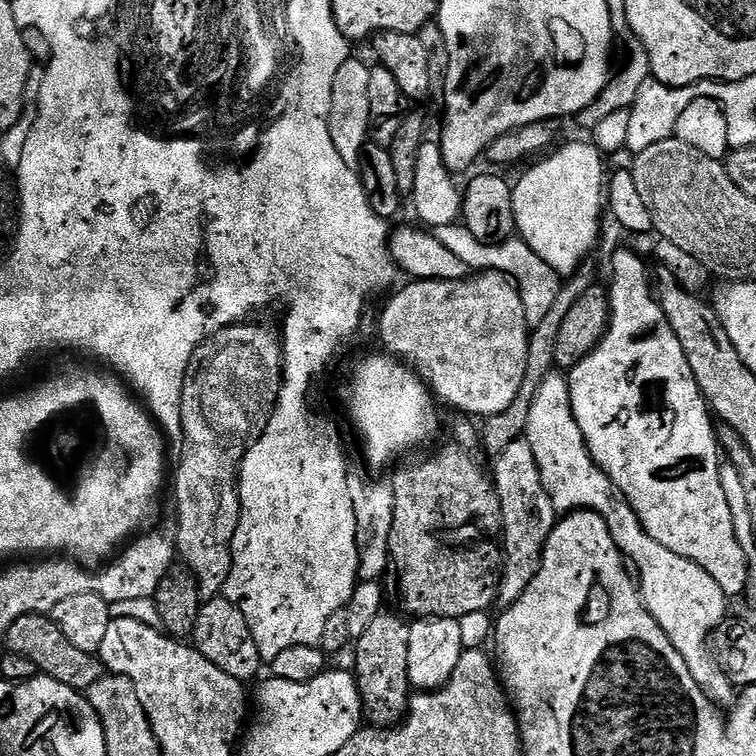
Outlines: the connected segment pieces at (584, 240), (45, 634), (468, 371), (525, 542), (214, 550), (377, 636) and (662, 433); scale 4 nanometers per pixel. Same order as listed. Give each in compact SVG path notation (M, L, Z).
M592 142L568 144L565 148L559 148L536 162L541 164L533 163L533 168L520 181L515 181L512 201L519 239L523 240L530 250L534 250L534 254L542 258L542 262L546 262L546 266L550 266L555 272L572 274L587 261L584 259L591 254L592 247L600 240L600 215L603 212L605 215L606 212L605 157Z
M48 614L18 618L18 622L14 622L14 626L8 631L6 648L9 652L17 652L36 662L43 675L52 676L77 690L87 690L94 686L94 682L98 682L106 672L99 655L74 646L74 642L70 642L70 638Z
M480 270L475 274L469 274L464 280L413 279L385 306L384 313L380 316L380 340L388 347L385 349L401 361L419 369L423 379L430 385L431 391L441 401L446 400L454 407L461 408L462 411L469 412L472 416L480 416L479 418L502 414L502 410L506 410L506 406L510 406L510 402L518 398L518 390L522 390L522 382L526 378L529 339L530 323L527 320L526 306L523 304L523 294L518 289L515 280L504 272Z
M526 438L510 442L500 456L495 457L494 483L500 503L502 525L502 551L504 554L504 575L500 577L501 605L513 604L534 582L534 574L540 569L540 559L546 542L558 519L558 513L550 502L550 494L542 480L534 450Z
M245 322L243 324L231 324L229 328L222 329L221 332L215 332L208 341L200 346L200 349L192 355L192 361L188 364L188 374L184 378L184 394L182 398L182 422L184 430L182 441L184 440L185 456L176 470L174 478L174 494L178 504L178 530L176 529L175 537L177 543L177 553L185 563L195 573L199 581L199 596L202 602L216 599L223 593L227 587L229 574L232 572L232 544L240 528L241 518L241 500L240 500L240 467L248 454L255 440L257 440L266 430L270 418L274 414L276 405L280 402L282 389L284 387L284 346L279 335L276 336L264 324L252 324Z
M391 610L381 612L378 618L374 618L374 622L370 622L370 626L366 626L366 630L354 644L354 675L360 686L360 694L364 698L367 719L372 719L369 721L376 726L395 726L408 714L408 659L412 624L403 615L400 616L395 616Z
M620 248L612 256L612 288L610 287L610 323L608 331L600 339L600 345L586 358L582 358L567 373L568 385L570 386L572 409L574 418L582 430L584 440L588 443L591 454L596 459L605 473L612 479L612 485L616 491L626 501L629 508L636 512L636 516L641 520L641 524L654 538L654 542L662 542L666 550L702 566L711 576L718 581L720 588L732 598L743 593L748 587L748 573L750 571L750 561L742 550L742 546L736 537L738 521L732 517L732 504L728 501L728 492L724 489L724 480L720 477L720 460L722 462L722 451L717 440L717 425L714 421L713 413L710 411L707 400L704 399L702 390L690 370L690 362L686 362L686 354L682 350L682 342L678 334L670 326L666 318L664 308L661 306L657 293L654 291L654 284L648 281L648 268L640 261L640 256L636 252L631 252L628 248Z

